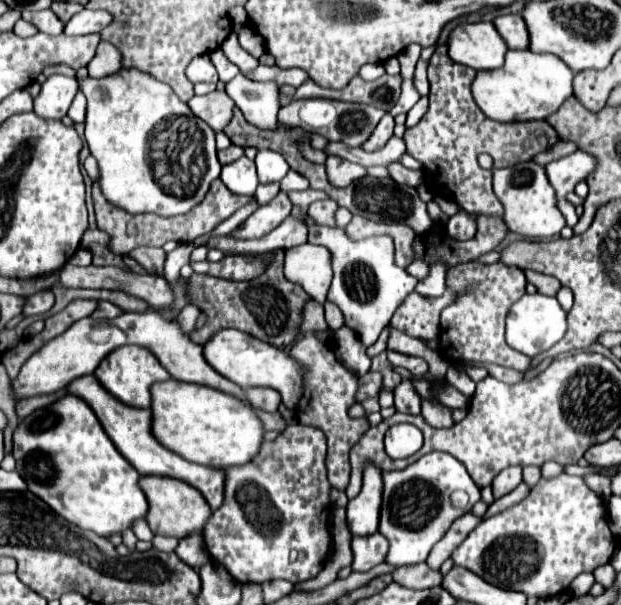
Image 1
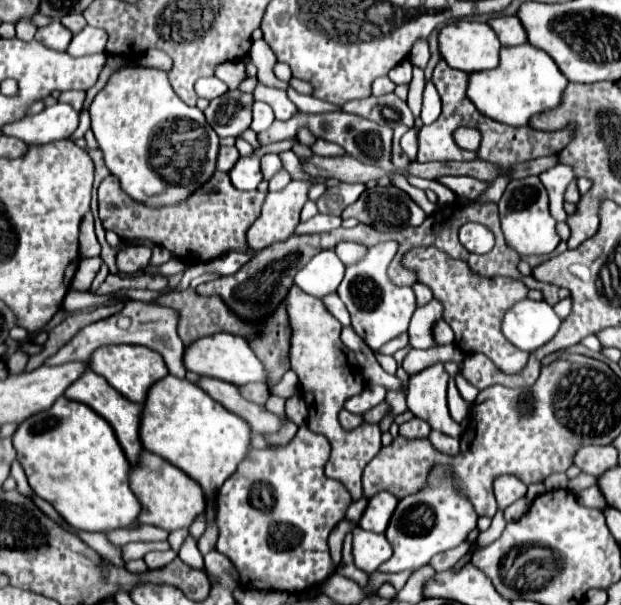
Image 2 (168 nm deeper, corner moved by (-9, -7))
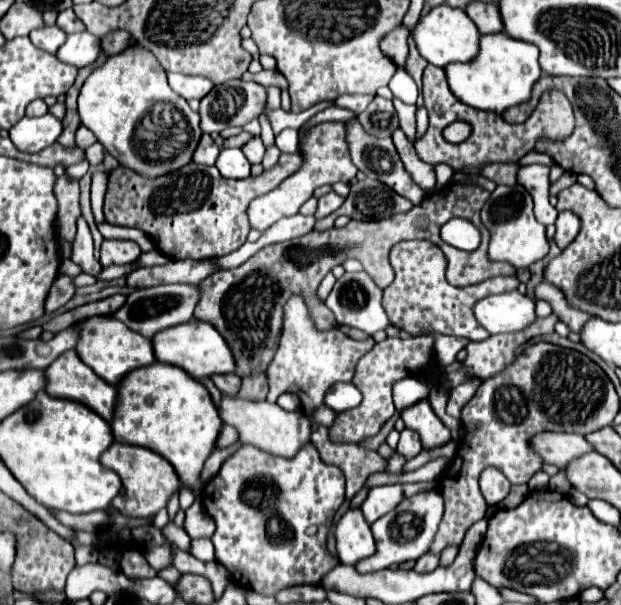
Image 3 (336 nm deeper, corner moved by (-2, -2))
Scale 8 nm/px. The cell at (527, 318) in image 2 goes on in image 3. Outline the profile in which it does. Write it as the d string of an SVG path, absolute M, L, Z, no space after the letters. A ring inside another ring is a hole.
M514 290L480 300L474 314L490 334L510 334L526 330L536 320L536 306L530 296Z

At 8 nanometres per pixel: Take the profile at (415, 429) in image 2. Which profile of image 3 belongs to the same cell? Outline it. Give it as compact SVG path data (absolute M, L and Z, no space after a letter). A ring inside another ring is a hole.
M404 428L402 432L400 432L400 442L398 442L398 448L396 448L402 456L406 456L408 460L410 458L414 458L420 450L422 450L422 446L420 446L420 436L414 432L414 430L408 430L408 428Z

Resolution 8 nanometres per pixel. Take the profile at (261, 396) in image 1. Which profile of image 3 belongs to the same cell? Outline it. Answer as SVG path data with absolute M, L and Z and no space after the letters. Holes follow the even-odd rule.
M216 374L212 376L212 380L224 394L236 394L242 386L242 378L236 374Z

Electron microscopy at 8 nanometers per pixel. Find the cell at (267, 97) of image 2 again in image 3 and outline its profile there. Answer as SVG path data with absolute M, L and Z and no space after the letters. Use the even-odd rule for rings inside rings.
M264 106L264 114L266 114L266 118L270 120L270 124L272 124L272 130L274 130L274 134L280 134L284 128L300 128L308 118L310 118L310 114L308 112L300 112L300 114L294 114L294 112L284 112L282 108L268 108L268 106Z

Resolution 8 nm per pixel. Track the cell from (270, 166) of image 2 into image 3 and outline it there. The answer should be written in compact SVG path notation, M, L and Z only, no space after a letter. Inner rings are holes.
M258 136L242 146L242 152L246 154L246 158L248 158L250 164L260 164L262 158L264 158L264 150L266 148L264 148L264 144L262 144L262 140Z

